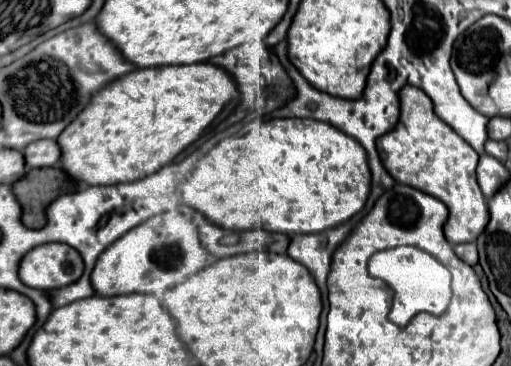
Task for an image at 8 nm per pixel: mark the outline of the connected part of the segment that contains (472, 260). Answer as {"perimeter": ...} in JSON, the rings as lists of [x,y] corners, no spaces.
{"perimeter":[[[457,244],[455,246],[455,254],[467,262],[469,266],[475,266],[479,262],[479,254],[477,254],[477,246],[475,244]]]}

